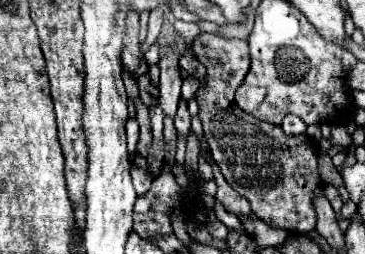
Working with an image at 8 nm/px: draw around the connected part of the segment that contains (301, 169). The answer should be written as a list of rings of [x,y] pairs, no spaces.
[[[204,32],[194,38],[192,50],[202,64],[210,64],[206,66],[208,90],[196,96],[200,106],[198,116],[210,144],[210,154],[220,166],[226,182],[250,202],[254,216],[268,226],[300,234],[312,232],[316,226],[312,196],[314,190],[322,186],[318,176],[318,150],[314,142],[308,134],[284,134],[280,126],[260,122],[236,106],[234,92],[250,68],[246,40],[230,40]]]

